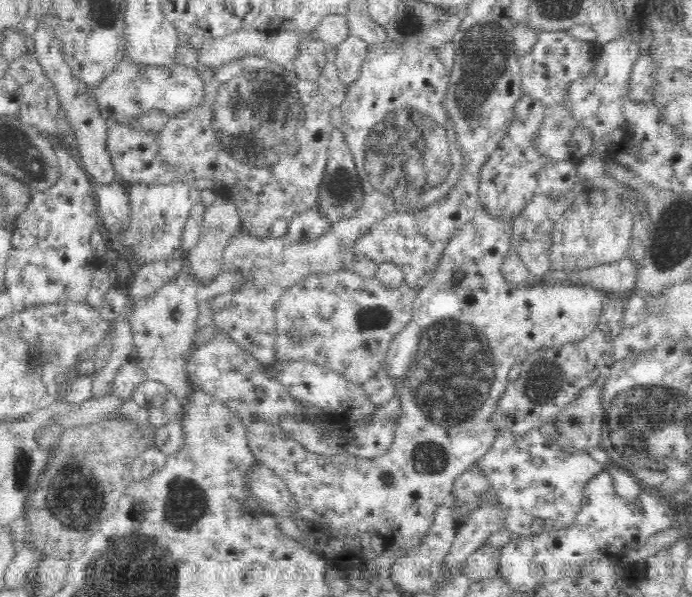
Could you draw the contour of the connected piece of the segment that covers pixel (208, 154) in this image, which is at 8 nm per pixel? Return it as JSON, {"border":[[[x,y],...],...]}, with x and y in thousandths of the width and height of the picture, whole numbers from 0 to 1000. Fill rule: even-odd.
{"border":[[[351,94],[351,95],[350,95],[350,97],[345,97],[345,99],[341,99],[341,101],[334,101],[334,102],[329,102],[329,104],[328,104],[328,106],[327,106],[327,107],[322,107],[322,109],[321,109],[321,111],[319,111],[319,112],[318,112],[318,114],[311,114],[311,117],[309,117],[309,121],[312,121],[312,127],[311,127],[311,129],[312,129],[312,131],[318,131],[318,134],[327,134],[327,137],[324,137],[324,141],[309,141],[309,142],[308,142],[308,144],[305,144],[305,146],[302,146],[302,149],[301,149],[301,151],[299,151],[299,152],[298,152],[298,156],[296,156],[296,161],[295,161],[295,168],[293,168],[293,169],[292,169],[292,171],[290,171],[290,173],[289,173],[289,174],[286,174],[286,176],[283,176],[283,178],[280,178],[280,179],[276,179],[276,181],[275,181],[275,183],[272,183],[272,184],[269,184],[269,186],[266,186],[266,188],[264,188],[264,189],[260,189],[260,191],[256,191],[256,194],[251,194],[251,196],[249,196],[249,198],[246,198],[246,201],[243,201],[243,206],[241,206],[241,208],[240,208],[240,211],[237,211],[237,214],[236,214],[236,218],[233,218],[233,219],[231,219],[231,221],[228,221],[228,223],[227,223],[227,238],[228,238],[228,240],[230,240],[230,245],[231,245],[231,248],[230,248],[230,261],[233,261],[233,265],[236,265],[236,268],[238,268],[238,271],[241,271],[241,273],[243,273],[243,275],[244,275],[244,276],[246,276],[246,278],[249,278],[249,280],[250,280],[250,281],[253,281],[253,285],[254,285],[254,286],[256,286],[256,291],[257,291],[257,293],[260,293],[260,296],[262,296],[262,298],[263,298],[263,303],[264,303],[264,305],[266,305],[266,307],[272,307],[272,308],[275,308],[275,312],[279,312],[279,313],[280,313],[280,315],[285,315],[285,317],[286,317],[286,318],[290,318],[290,320],[293,320],[293,318],[305,318],[305,320],[306,320],[306,322],[309,322],[309,323],[311,323],[311,325],[312,325],[312,327],[314,327],[314,328],[318,328],[318,330],[327,330],[327,332],[328,332],[328,333],[332,333],[332,335],[334,335],[334,337],[335,337],[335,338],[337,338],[337,340],[338,340],[338,342],[340,342],[340,343],[341,343],[341,352],[342,352],[342,353],[344,353],[344,362],[345,362],[345,363],[347,363],[347,369],[348,369],[348,372],[350,372],[350,379],[351,379],[351,380],[354,380],[354,385],[357,385],[357,389],[360,389],[360,390],[361,390],[361,392],[363,392],[363,394],[364,394],[364,395],[371,395],[371,397],[373,397],[373,399],[384,399],[384,395],[390,395],[390,397],[393,397],[393,399],[405,399],[405,395],[412,395],[412,392],[413,392],[413,390],[415,390],[415,385],[416,385],[416,375],[418,375],[418,372],[419,372],[419,365],[422,365],[422,362],[425,362],[425,358],[434,358],[434,357],[438,357],[438,355],[439,355],[439,353],[441,353],[441,352],[445,352],[445,350],[449,350],[449,348],[454,348],[454,347],[457,347],[457,335],[460,335],[460,315],[462,315],[462,308],[465,308],[465,298],[467,298],[467,295],[468,295],[468,286],[470,286],[470,281],[471,281],[471,275],[473,275],[473,265],[474,265],[474,258],[473,258],[473,248],[474,248],[474,243],[475,243],[475,238],[477,238],[477,228],[478,228],[478,221],[480,221],[480,216],[481,216],[481,214],[483,214],[483,213],[484,213],[484,209],[486,209],[486,204],[484,204],[484,203],[481,203],[481,199],[480,199],[480,193],[478,193],[478,184],[480,184],[480,181],[478,181],[478,178],[477,178],[477,173],[475,173],[475,171],[474,171],[474,169],[471,169],[471,162],[468,162],[468,159],[465,159],[465,157],[467,157],[467,156],[465,156],[465,151],[462,151],[462,147],[461,147],[461,146],[460,146],[460,142],[458,142],[458,139],[457,139],[457,137],[455,137],[455,136],[441,136],[441,137],[438,137],[438,139],[435,139],[435,137],[434,137],[434,136],[432,136],[432,134],[429,134],[429,132],[428,132],[428,129],[426,129],[426,126],[425,126],[425,124],[423,124],[423,121],[422,121],[422,117],[421,117],[421,116],[419,116],[419,117],[412,117],[412,116],[410,116],[410,114],[409,114],[409,111],[408,111],[408,109],[403,109],[403,107],[399,107],[399,106],[397,106],[397,104],[393,104],[393,102],[389,102],[389,101],[387,101],[387,99],[384,99],[384,97],[382,97],[382,95],[376,95],[376,94]],[[306,147],[329,147],[329,154],[327,154],[327,157],[324,157],[324,154],[315,154],[315,151],[309,151],[309,154],[306,154]],[[321,157],[324,157],[324,161],[327,161],[327,164],[324,164],[324,168],[327,168],[327,171],[324,171],[324,168],[318,168],[318,171],[315,171],[315,168],[306,168],[306,164],[312,164],[312,161],[321,161]],[[321,171],[324,171],[324,174],[327,174],[327,181],[321,181],[321,178],[318,178],[318,174],[321,174]]]}

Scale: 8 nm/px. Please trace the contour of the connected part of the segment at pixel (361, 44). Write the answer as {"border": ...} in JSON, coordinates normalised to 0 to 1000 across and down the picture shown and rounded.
{"border":[[[504,57],[478,87],[478,97],[487,111],[490,131],[500,146],[520,127],[522,111],[526,107],[532,84],[533,75],[519,60]]]}

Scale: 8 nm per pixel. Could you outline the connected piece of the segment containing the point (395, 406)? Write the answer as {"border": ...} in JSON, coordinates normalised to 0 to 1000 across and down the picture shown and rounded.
{"border":[[[571,663],[553,682],[546,682],[532,700],[516,700],[499,712],[497,722],[480,722],[451,709],[447,704],[434,704],[428,698],[416,698],[406,707],[406,719],[413,729],[422,732],[431,744],[449,760],[460,760],[470,767],[483,764],[506,762],[516,769],[536,772],[552,764],[564,752],[569,740],[572,717],[578,700],[578,668]]]}

